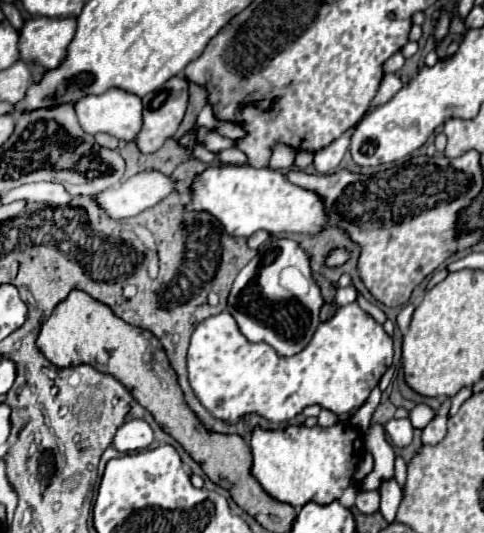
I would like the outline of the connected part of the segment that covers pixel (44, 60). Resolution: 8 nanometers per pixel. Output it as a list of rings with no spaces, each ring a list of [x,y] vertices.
[[[33,18],[19,34],[19,50],[25,62],[39,62],[53,70],[65,62],[77,18]]]

